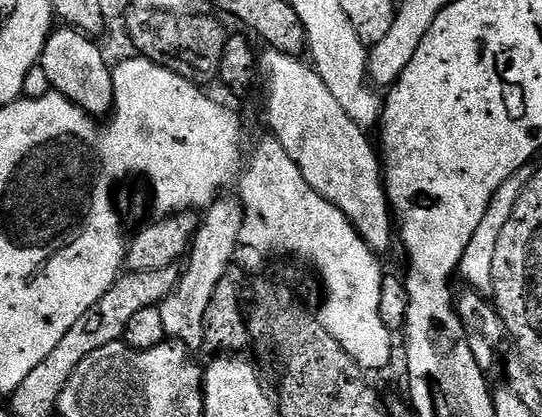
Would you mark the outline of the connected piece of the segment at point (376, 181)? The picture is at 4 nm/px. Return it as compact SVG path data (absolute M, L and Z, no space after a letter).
M269 48L263 49L260 54L260 70L266 73L266 118L270 121L269 133L277 138L278 143L292 156L296 168L308 180L308 184L324 200L331 202L352 223L356 232L368 243L371 250L381 252L390 246L390 241L395 241L396 226L392 221L390 202L386 198L384 185L384 167L380 161L379 151L369 142L367 131L361 130L336 104L336 96L328 92L324 80L314 71L313 65L307 64L301 57L284 55Z

